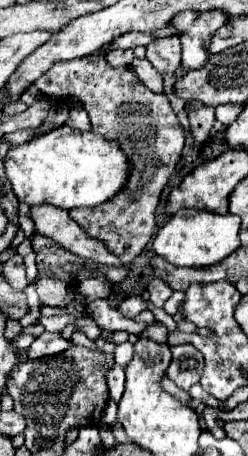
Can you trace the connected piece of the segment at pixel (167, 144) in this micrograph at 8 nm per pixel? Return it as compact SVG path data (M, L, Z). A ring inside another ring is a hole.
M98 52L76 60L54 62L34 86L52 100L76 98L90 116L92 132L110 138L128 156L128 182L112 200L96 208L75 208L69 214L90 236L100 236L124 264L130 264L154 236L154 212L160 194L182 156L186 142L184 126L178 122L178 116L164 94L154 94L142 84L132 68L116 68Z

